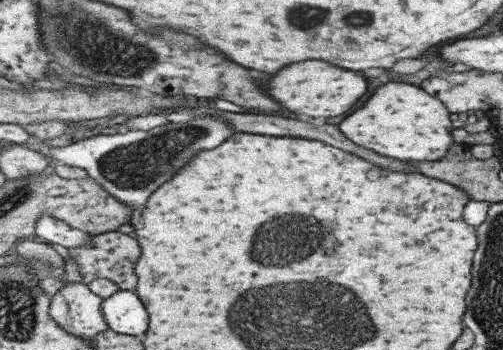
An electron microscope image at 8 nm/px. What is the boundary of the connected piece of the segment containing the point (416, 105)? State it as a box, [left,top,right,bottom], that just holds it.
[339,83,451,161]

